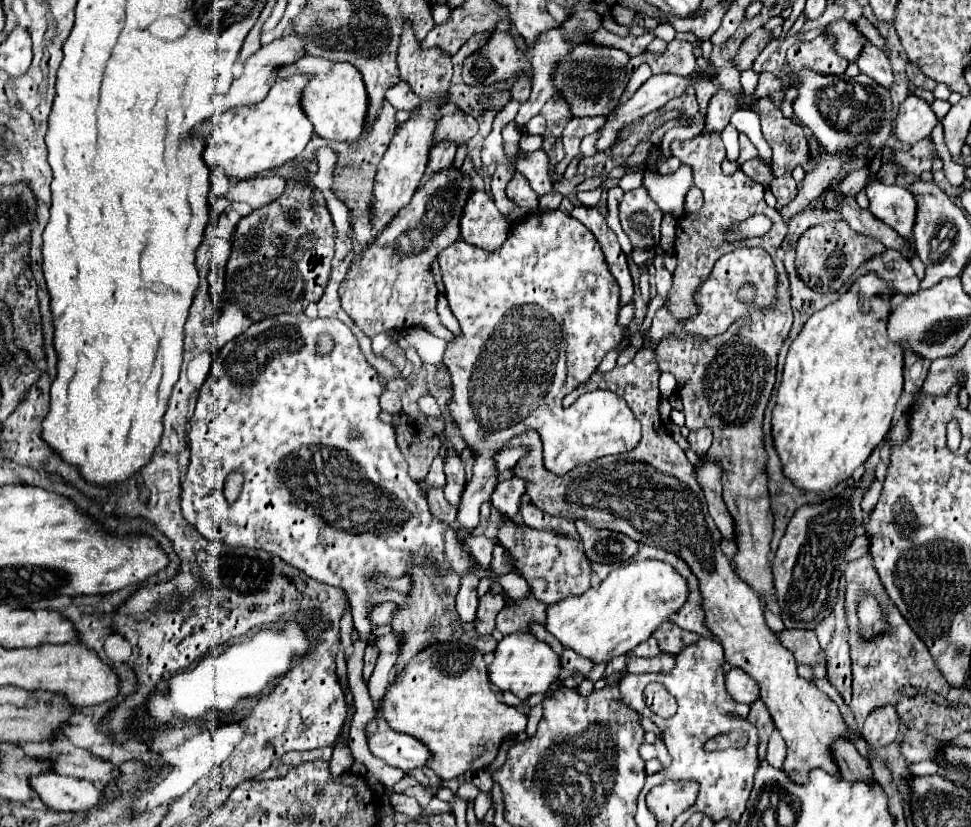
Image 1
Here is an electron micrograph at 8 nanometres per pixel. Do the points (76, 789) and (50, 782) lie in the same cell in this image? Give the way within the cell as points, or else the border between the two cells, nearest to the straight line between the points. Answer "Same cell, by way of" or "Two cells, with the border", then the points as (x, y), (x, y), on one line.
Same cell, by way of (62, 785)

